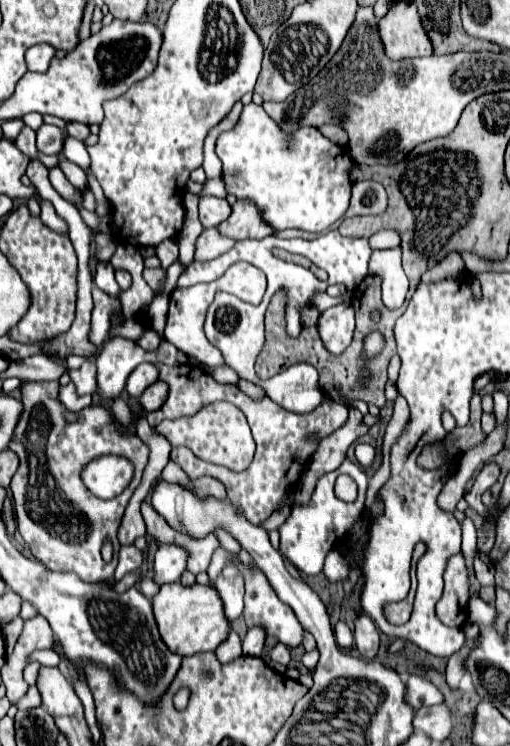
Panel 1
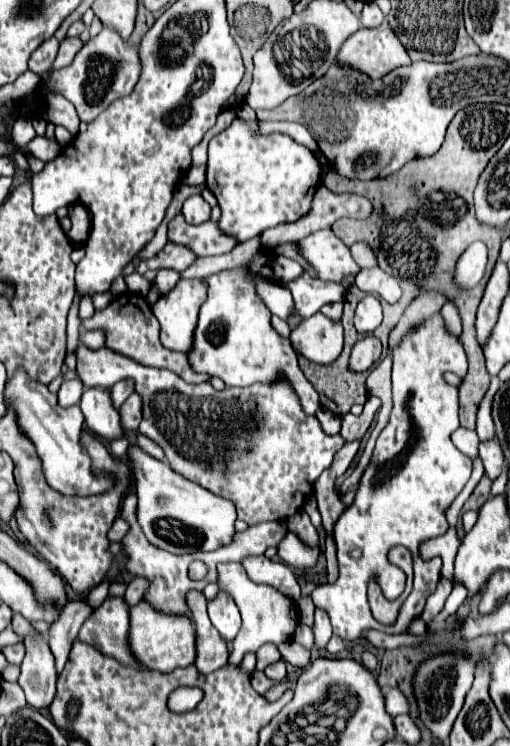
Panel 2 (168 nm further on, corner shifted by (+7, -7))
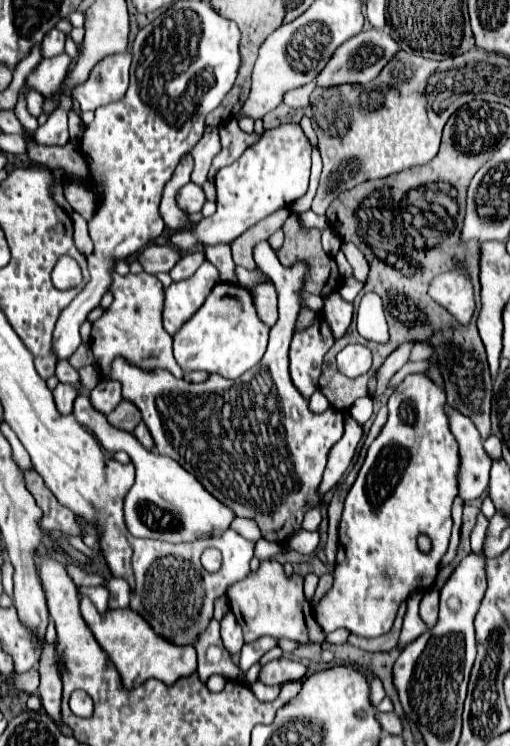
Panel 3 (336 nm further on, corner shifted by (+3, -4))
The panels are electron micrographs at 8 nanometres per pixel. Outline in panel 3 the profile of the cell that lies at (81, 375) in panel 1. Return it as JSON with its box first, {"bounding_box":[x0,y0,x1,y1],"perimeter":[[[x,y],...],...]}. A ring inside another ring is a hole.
{"bounding_box":[54,384,78,414],"perimeter":[[[58,384],[54,388],[54,402],[56,402],[56,408],[60,414],[70,414],[72,412],[72,404],[74,404],[74,398],[78,396],[76,388],[70,386],[70,384]]]}

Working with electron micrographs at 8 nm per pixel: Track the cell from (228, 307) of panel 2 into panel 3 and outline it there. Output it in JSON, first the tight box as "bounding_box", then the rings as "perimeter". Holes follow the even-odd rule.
{"bounding_box":[174,284,270,378],"perimeter":[[[218,284],[208,294],[202,308],[174,334],[174,358],[184,372],[204,370],[216,372],[224,378],[238,378],[264,356],[268,330],[270,328],[260,322],[252,296],[246,288],[236,284]]]}

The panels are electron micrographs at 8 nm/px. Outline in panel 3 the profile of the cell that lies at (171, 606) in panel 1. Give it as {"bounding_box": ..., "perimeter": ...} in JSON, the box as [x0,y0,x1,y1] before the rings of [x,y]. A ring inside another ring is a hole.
{"bounding_box":[80,598,196,690],"perimeter":[[[82,598],[80,614],[84,622],[88,624],[88,628],[92,630],[100,648],[104,648],[108,660],[116,666],[124,688],[128,690],[138,688],[142,682],[150,678],[162,680],[164,684],[170,686],[176,680],[196,672],[196,650],[194,648],[176,646],[176,644],[168,644],[166,640],[160,640],[160,636],[156,636],[152,628],[148,628],[146,620],[142,616],[136,616],[136,612],[132,612],[130,608],[106,610],[104,614],[100,614],[88,598]]]}

